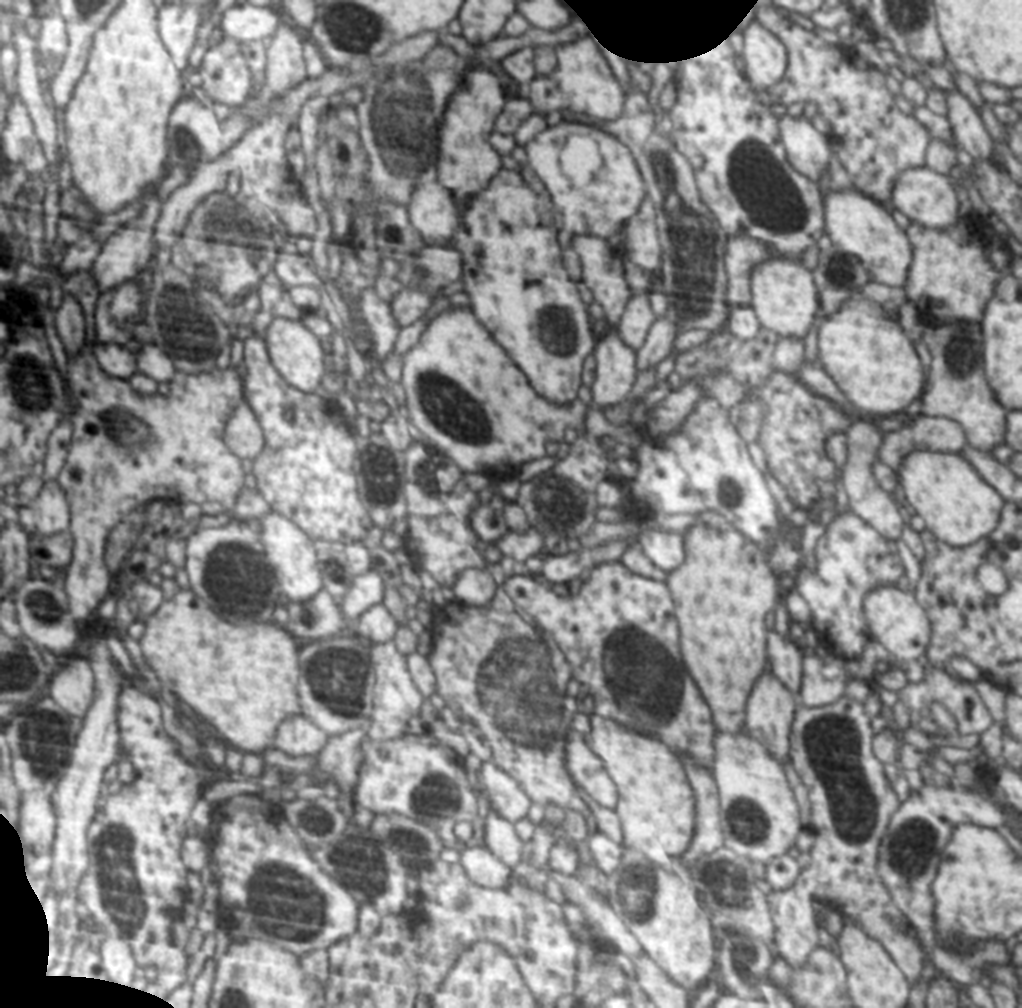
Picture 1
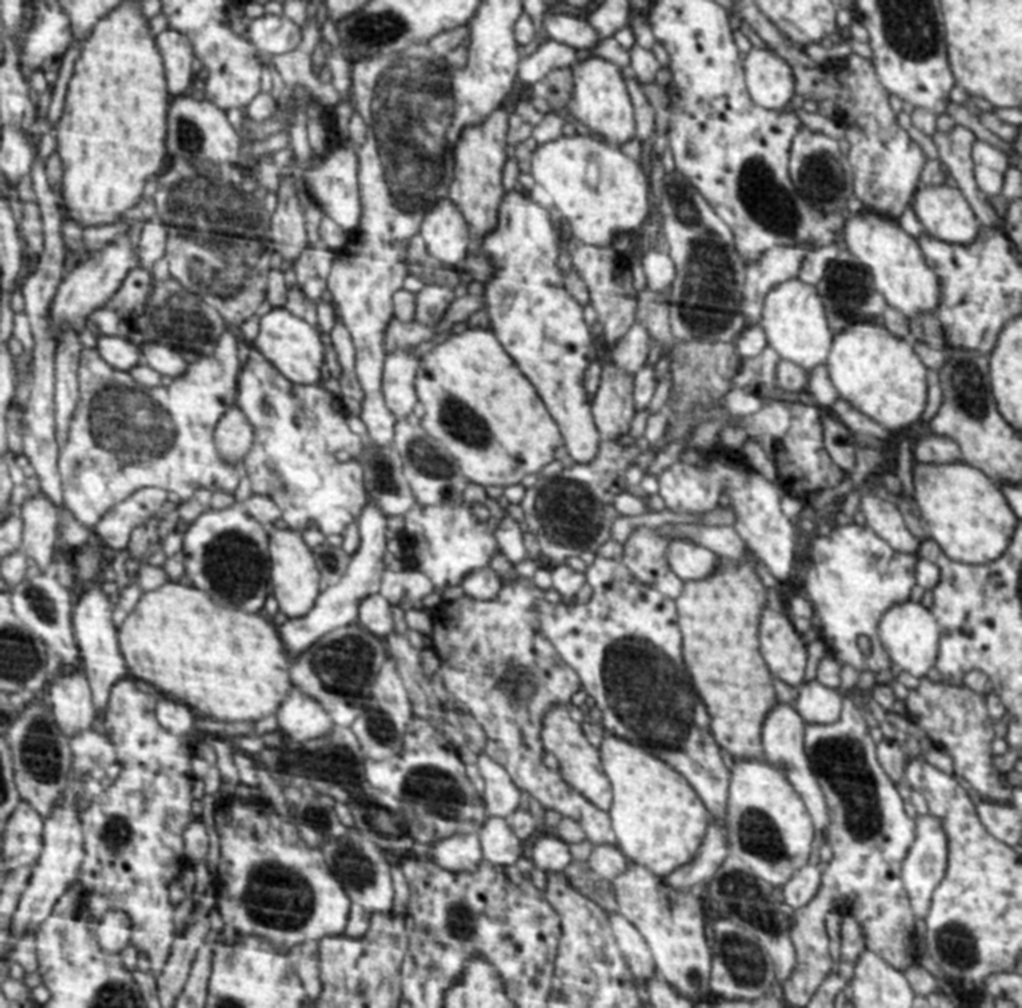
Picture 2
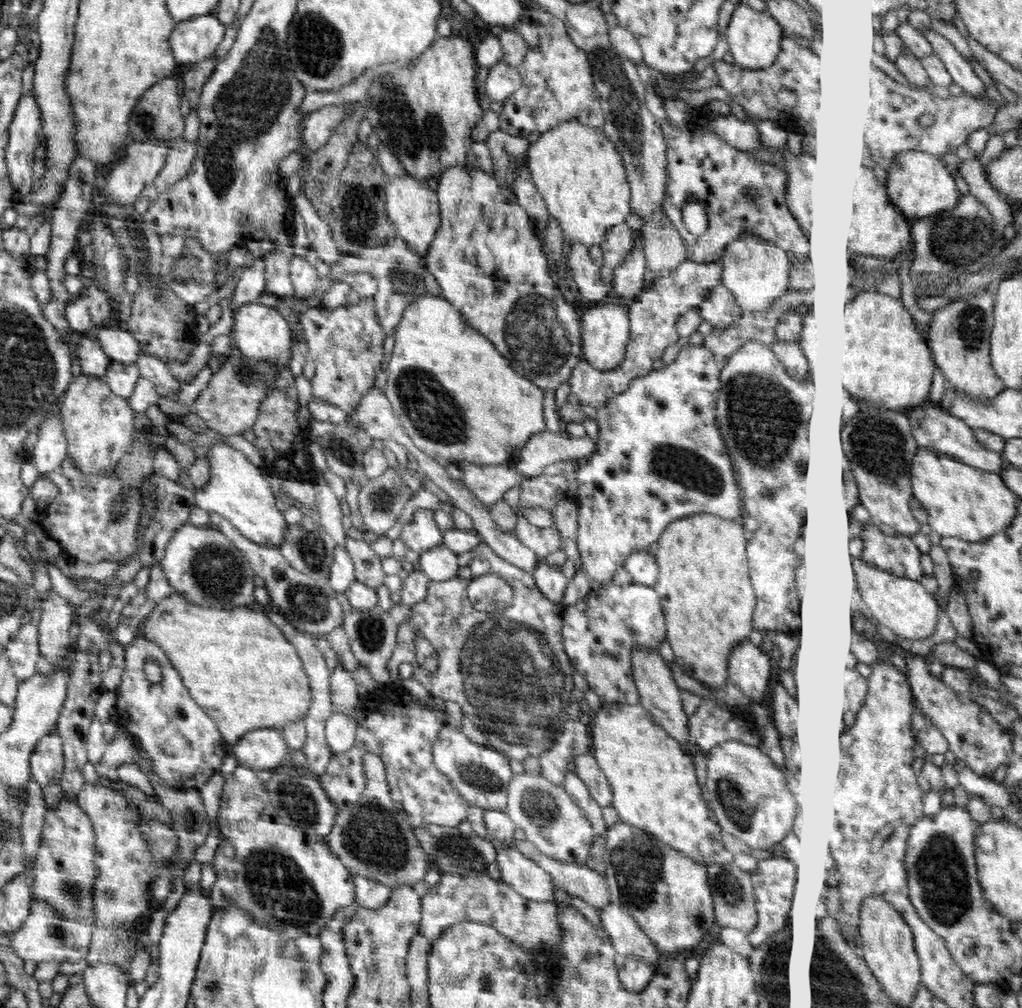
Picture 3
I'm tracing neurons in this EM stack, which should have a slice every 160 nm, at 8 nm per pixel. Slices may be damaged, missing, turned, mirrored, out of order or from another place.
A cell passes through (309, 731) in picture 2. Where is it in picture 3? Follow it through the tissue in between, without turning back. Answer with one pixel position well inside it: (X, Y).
(263, 748)

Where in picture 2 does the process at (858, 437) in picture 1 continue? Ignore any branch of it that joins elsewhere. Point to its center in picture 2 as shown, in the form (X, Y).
(886, 520)

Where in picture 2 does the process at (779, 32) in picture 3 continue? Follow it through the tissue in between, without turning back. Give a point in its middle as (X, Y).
(770, 82)

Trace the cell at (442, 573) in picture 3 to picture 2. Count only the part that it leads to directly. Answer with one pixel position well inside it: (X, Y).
(483, 584)

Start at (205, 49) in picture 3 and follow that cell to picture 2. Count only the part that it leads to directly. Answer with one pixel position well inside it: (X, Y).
(275, 34)

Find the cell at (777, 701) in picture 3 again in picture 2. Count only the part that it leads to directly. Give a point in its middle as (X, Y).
(785, 651)

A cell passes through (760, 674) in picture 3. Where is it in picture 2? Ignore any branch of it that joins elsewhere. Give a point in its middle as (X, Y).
(783, 732)

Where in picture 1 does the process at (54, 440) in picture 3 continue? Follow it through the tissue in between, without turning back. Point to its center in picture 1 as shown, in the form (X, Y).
(49, 513)

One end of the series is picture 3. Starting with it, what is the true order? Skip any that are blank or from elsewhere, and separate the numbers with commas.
3, 1, 2

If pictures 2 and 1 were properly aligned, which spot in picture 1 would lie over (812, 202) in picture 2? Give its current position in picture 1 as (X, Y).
(806, 192)

